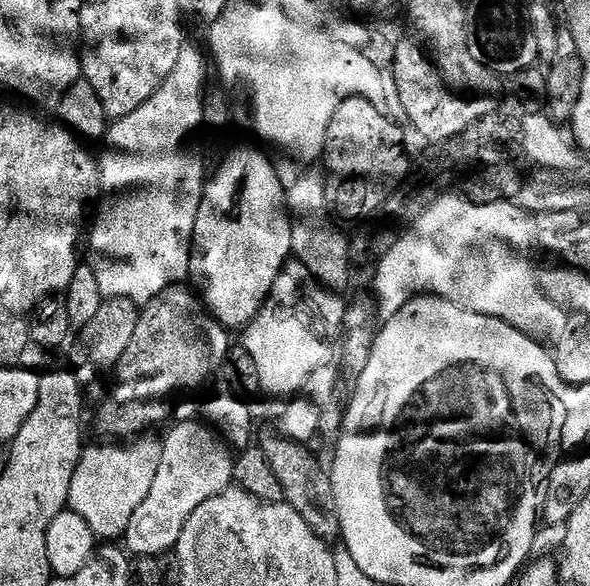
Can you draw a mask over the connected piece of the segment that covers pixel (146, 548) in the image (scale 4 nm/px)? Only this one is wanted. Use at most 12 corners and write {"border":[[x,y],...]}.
{"border":[[177,423],[122,537],[171,553],[190,514],[233,483],[211,427]]}

